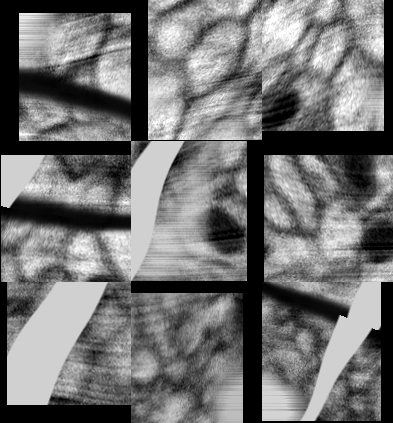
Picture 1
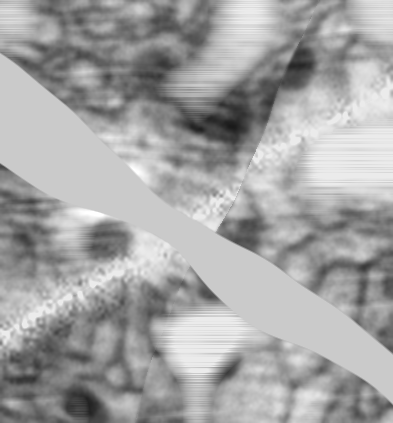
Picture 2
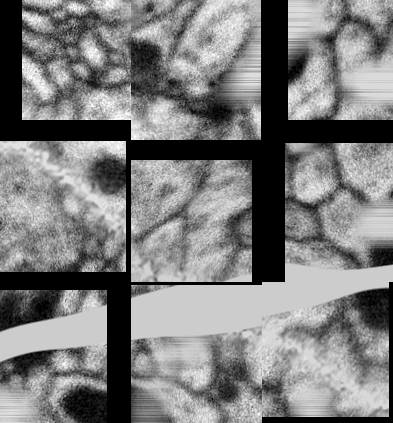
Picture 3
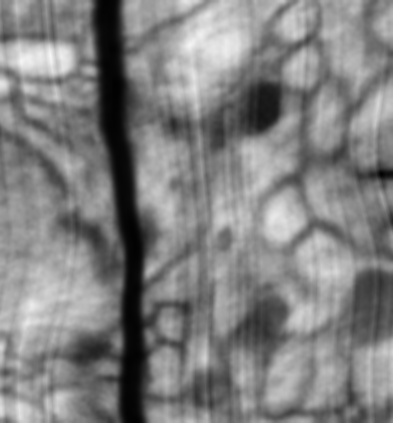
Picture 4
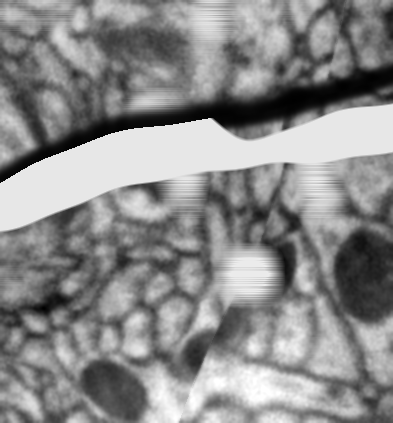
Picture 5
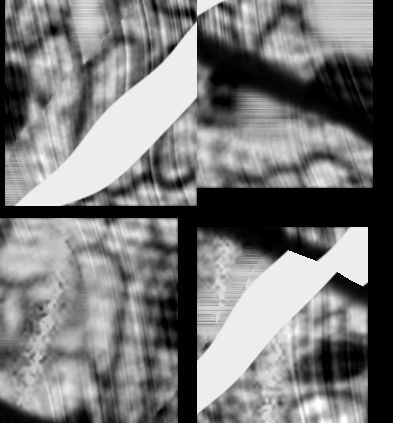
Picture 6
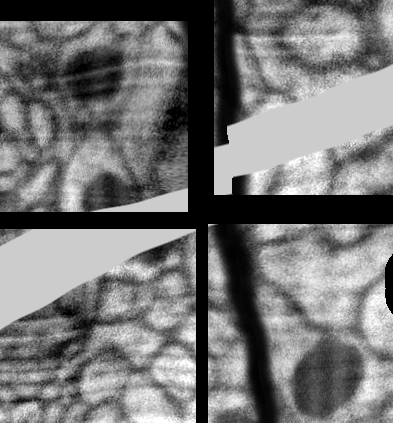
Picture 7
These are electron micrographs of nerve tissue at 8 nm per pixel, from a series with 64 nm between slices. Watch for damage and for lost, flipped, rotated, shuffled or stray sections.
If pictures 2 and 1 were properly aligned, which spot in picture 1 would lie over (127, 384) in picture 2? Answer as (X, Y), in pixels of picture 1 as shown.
(295, 229)

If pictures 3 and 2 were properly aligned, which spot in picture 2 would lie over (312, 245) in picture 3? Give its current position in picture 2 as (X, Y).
(338, 229)

